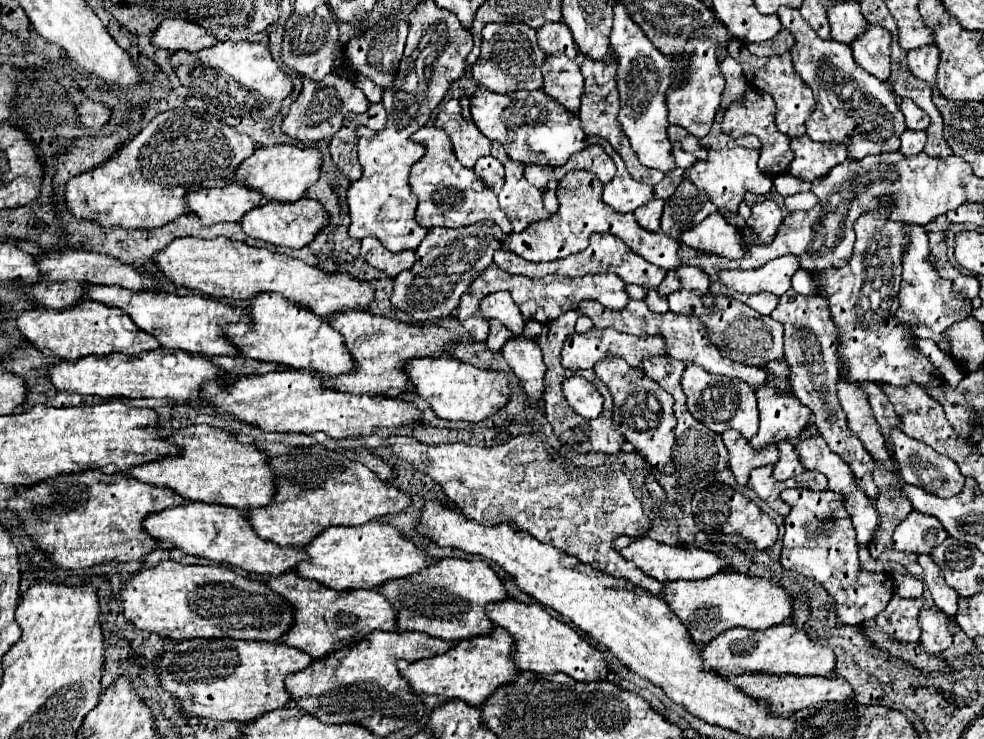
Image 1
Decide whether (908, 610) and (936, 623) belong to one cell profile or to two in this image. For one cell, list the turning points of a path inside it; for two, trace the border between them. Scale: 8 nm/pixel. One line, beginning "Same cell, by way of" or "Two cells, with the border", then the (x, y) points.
Two cells, with the border (918, 643), (921, 630), (917, 619), (919, 613), (924, 608)

